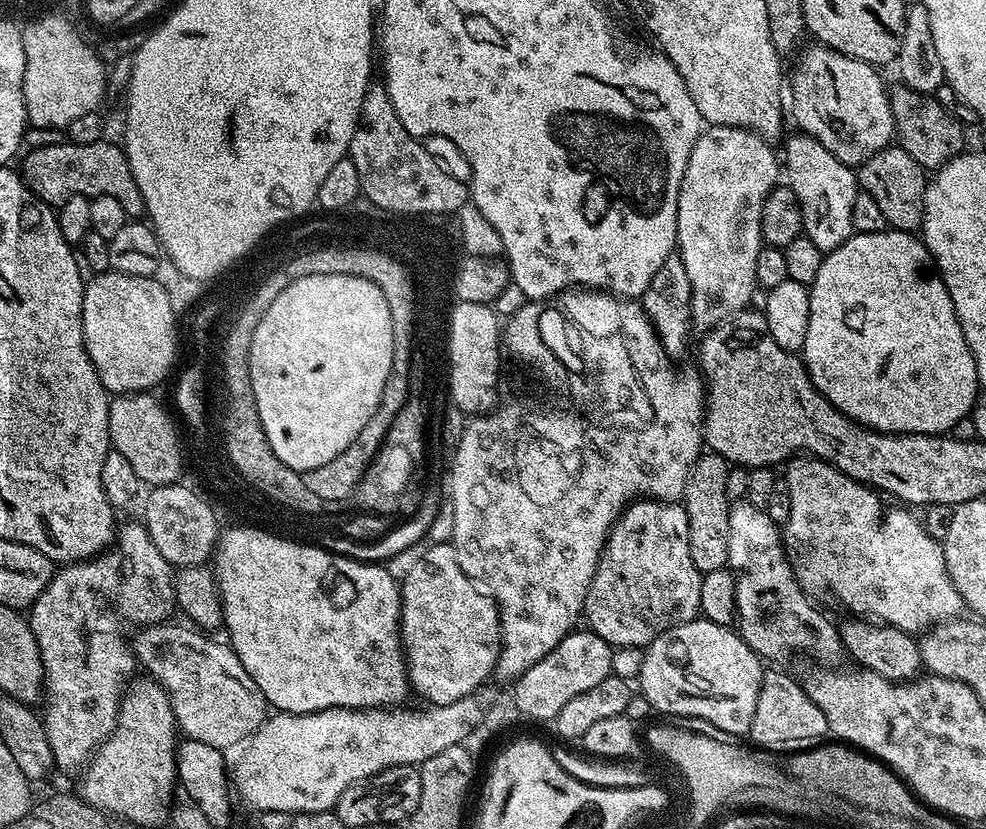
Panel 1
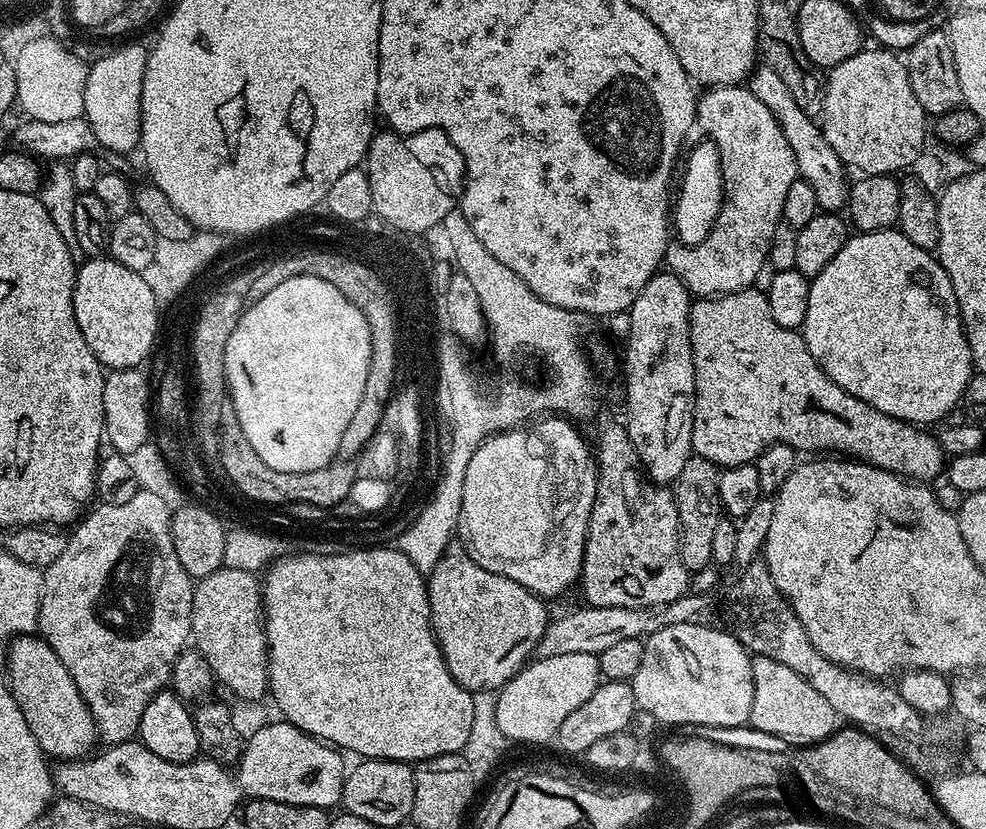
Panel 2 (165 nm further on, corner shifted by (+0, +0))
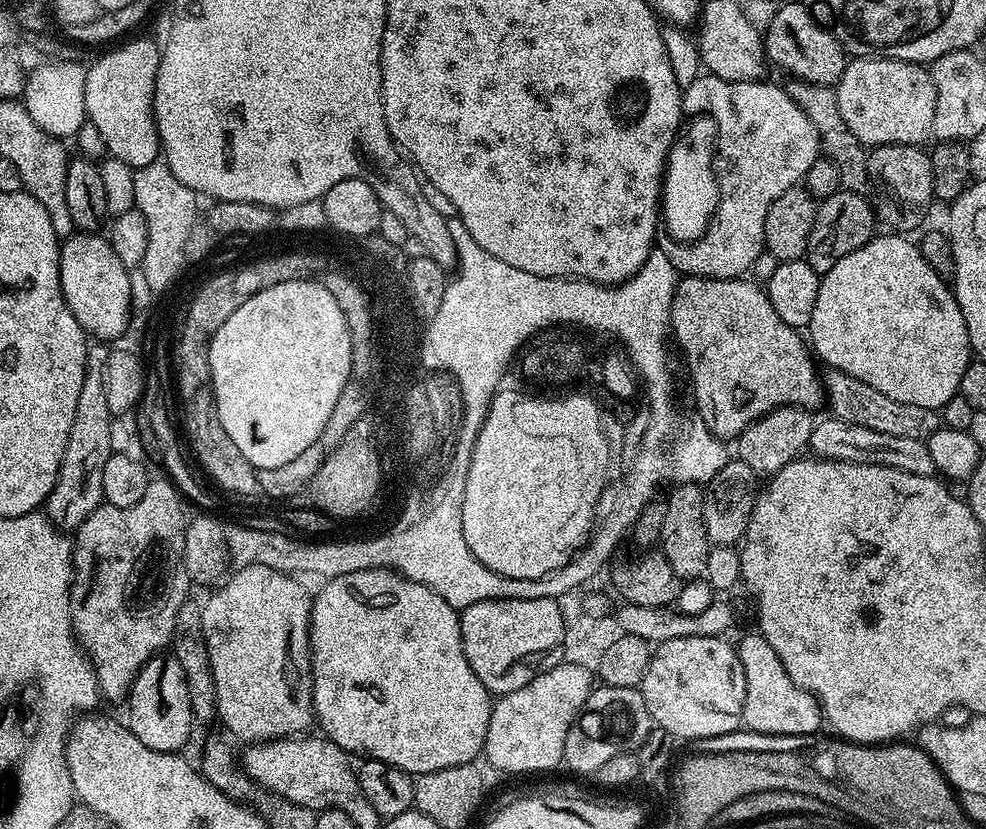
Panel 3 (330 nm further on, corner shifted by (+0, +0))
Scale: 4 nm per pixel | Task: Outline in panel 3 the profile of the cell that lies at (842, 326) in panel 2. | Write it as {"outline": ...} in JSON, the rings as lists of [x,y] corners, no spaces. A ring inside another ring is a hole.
{"outline":[[[884,234],[888,236],[873,235],[866,246],[854,250],[854,254],[846,254],[846,258],[838,258],[830,270],[823,273],[820,278],[820,289],[818,290],[818,302],[814,302],[814,314],[810,318],[806,329],[810,337],[810,348],[821,361],[825,360],[829,369],[836,369],[842,374],[848,374],[852,378],[858,378],[866,385],[874,387],[886,398],[892,398],[897,402],[906,402],[907,405],[917,405],[943,409],[950,398],[957,396],[962,382],[962,374],[966,374],[966,366],[970,362],[970,345],[968,342],[968,331],[966,330],[966,318],[962,318],[962,310],[958,306],[953,289],[946,285],[945,277],[935,272],[929,266],[915,243],[911,244],[909,237],[904,234]]]}

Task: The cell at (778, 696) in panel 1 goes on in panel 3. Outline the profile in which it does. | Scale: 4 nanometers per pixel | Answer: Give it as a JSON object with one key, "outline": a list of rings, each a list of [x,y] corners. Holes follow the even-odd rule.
{"outline":[[[752,630],[749,636],[744,636],[740,640],[740,644],[735,645],[736,653],[738,654],[738,662],[742,662],[742,674],[746,674],[746,702],[744,703],[744,719],[743,727],[749,732],[760,732],[763,736],[810,736],[821,731],[822,728],[822,713],[820,704],[816,701],[815,696],[811,696],[806,690],[802,690],[802,686],[798,686],[794,682],[794,678],[790,678],[790,674],[786,674],[786,666],[782,666],[782,658],[778,658],[778,654],[774,654],[774,646],[770,646],[770,642],[766,642],[766,638],[761,636],[759,631]]]}

